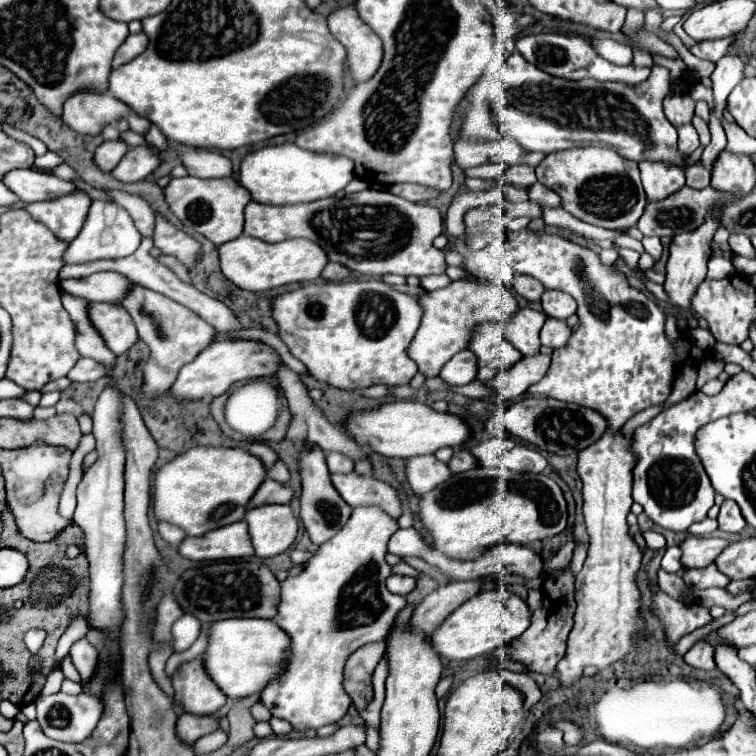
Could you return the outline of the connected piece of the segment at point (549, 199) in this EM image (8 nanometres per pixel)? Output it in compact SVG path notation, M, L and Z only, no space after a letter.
M535 183L531 189L529 189L529 199L541 207L559 207L561 205L561 197L551 191L549 187L541 185L541 183Z

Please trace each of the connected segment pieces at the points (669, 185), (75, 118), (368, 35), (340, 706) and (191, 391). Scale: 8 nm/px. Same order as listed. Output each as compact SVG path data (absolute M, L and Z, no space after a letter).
M641 161L641 181L649 201L657 201L659 197L667 197L685 185L685 171L679 165L657 163L657 161Z
M77 91L63 105L63 121L81 135L99 135L103 125L115 123L119 117L125 117L129 107L115 99L109 91Z
M353 5L339 7L327 17L329 31L347 49L347 65L355 83L367 81L381 65L383 47L375 31L365 25Z
M375 505L355 507L347 525L317 549L317 553L305 563L305 569L299 575L289 575L281 583L279 613L273 621L291 637L293 655L287 661L285 673L261 693L261 703L271 715L289 721L293 729L319 729L337 723L347 713L351 705L351 697L343 689L343 667L347 657L367 643L383 641L393 627L397 613L405 607L405 597L393 595L385 589L385 581L391 575L391 567L385 561L387 541L397 529L397 519L389 517L383 509Z
M247 339L215 341L179 371L179 377L173 383L171 393L177 401L213 399L223 395L237 381L247 381L253 377L273 377L279 371L279 365L281 365L279 353L261 341L247 341Z

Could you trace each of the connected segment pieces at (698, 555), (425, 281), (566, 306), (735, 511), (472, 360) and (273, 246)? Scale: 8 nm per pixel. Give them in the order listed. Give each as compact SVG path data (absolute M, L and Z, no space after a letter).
M689 535L683 543L683 567L685 569L693 569L693 567L707 567L711 565L719 553L729 545L727 539L719 539L719 537L695 537Z
M445 274L429 275L420 279L420 285L427 291L434 291L448 286L451 279Z
M545 291L541 303L543 303L543 311L555 319L567 319L577 311L575 299L571 299L571 295L563 291Z
M725 499L725 501L723 501L717 521L719 521L719 529L725 531L725 533L739 533L739 531L743 531L743 527L747 525L747 523L743 521L743 515L739 513L739 507L737 507L735 501L731 501L731 499Z
M469 349L455 353L439 373L439 377L449 385L467 385L475 381L475 375L477 375L477 357Z
M239 235L233 241L227 241L219 247L221 269L229 281L235 281L241 289L247 291L267 291L273 287L281 287L295 281L315 281L321 277L323 267L329 263L329 257L317 243L309 239L285 239L279 243L265 243L259 239L251 239L247 235Z

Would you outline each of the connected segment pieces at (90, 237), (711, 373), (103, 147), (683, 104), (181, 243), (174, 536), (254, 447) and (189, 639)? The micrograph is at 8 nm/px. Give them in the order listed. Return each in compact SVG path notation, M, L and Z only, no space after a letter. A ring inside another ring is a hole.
M91 201L81 233L71 241L65 263L87 263L95 259L119 259L131 255L141 245L143 235L135 229L129 213L115 201Z
M711 357L711 359L705 359L701 365L699 365L699 377L697 377L697 391L707 383L707 381L711 381L711 379L715 379L721 371L723 371L723 361L721 359L715 359L715 357Z
M123 139L103 141L95 151L95 165L99 165L99 169L103 171L113 171L121 157L127 153L127 149L129 145Z
M667 95L663 99L663 107L671 125L681 127L681 125L691 123L695 101L689 95Z
M159 215L153 241L155 247L159 247L165 255L175 255L187 269L191 269L191 265L195 265L195 261L199 259L199 243Z
M161 521L161 523L159 523L159 535L161 535L169 545L177 547L177 545L179 545L179 541L183 541L185 531L183 531L181 527L177 527L177 525L171 525L171 523Z
M253 441L253 443L249 445L249 453L257 455L257 457L265 463L265 467L267 467L267 469L269 469L269 467L275 463L275 459L277 459L277 453L275 453L269 445L259 443L259 441Z
M191 613L181 615L175 623L173 623L173 651L185 651L193 645L193 641L199 637L199 629L201 623L197 617L191 617Z

